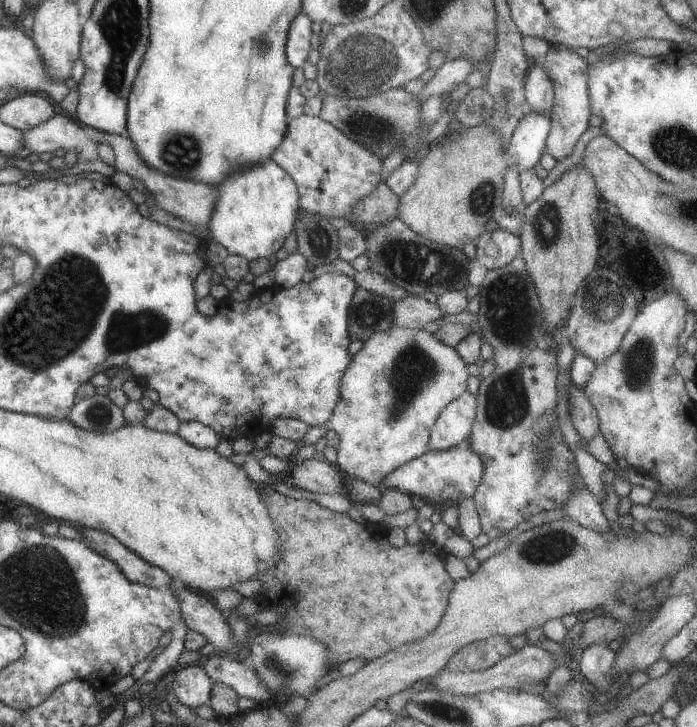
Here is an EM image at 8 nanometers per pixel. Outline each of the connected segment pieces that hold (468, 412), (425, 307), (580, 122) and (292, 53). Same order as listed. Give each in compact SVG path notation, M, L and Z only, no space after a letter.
M466 390L449 402L431 428L428 451L448 450L467 440L477 409L477 396Z
M410 294L393 302L391 315L394 325L409 329L422 329L429 322L444 316L437 303Z
M553 45L548 54L540 61L552 81L555 99L551 110L551 127L545 140L545 152L556 160L570 156L578 139L588 128L591 115L591 104L587 89L588 65L585 57L580 57L575 51L570 51L564 45Z
M302 13L292 21L285 42L285 55L288 64L294 68L302 66L308 58L310 38L316 26L306 15Z

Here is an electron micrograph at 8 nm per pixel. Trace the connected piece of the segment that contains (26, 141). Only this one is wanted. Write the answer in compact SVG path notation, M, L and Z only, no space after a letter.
M62 114L54 115L52 118L49 118L47 121L40 123L39 125L33 126L28 130L23 132L23 148L28 148L31 152L37 152L38 154L42 152L54 152L55 150L74 150L78 154L78 174L80 172L100 172L100 174L112 177L113 174L117 171L114 165L107 165L98 154L97 144L94 141L88 140L88 137L85 133L85 128L82 128L80 124L77 124L68 118L64 117Z

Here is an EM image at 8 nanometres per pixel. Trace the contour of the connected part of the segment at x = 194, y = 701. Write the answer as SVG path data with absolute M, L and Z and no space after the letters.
M201 664L176 668L171 679L172 692L180 703L191 709L208 703L215 683Z

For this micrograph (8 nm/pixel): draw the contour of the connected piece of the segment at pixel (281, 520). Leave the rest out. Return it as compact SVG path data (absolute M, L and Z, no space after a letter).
M270 490L270 492L262 492L262 502L266 505L266 508L270 512L270 518L276 526L276 532L280 534L279 546L280 546L280 562L266 570L264 574L258 574L256 578L264 582L264 590L262 593L276 594L274 590L280 588L280 596L282 592L296 592L294 594L294 608L288 610L286 618L279 621L279 624L286 624L286 633L294 633L295 635L306 635L312 636L317 641L326 642L326 648L329 652L329 666L338 666L341 663L361 656L368 661L382 656L387 653L390 649L395 649L400 645L406 644L408 641L415 641L418 637L423 637L425 634L431 633L432 630L439 625L440 619L446 610L447 604L449 603L449 594L451 593L452 587L455 585L455 580L448 574L445 567L444 560L440 560L436 554L432 552L426 552L424 547L420 544L406 544L402 547L394 547L388 541L386 536L372 536L364 524L356 522L353 518L350 518L346 513L337 513L327 508L324 508L321 504L316 501L309 501L304 499L294 499L287 497L280 493L278 490Z

